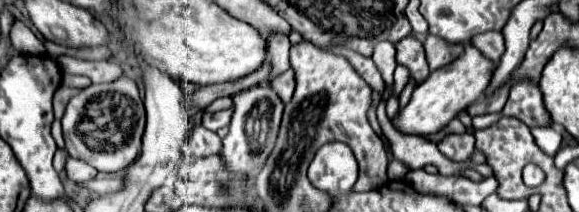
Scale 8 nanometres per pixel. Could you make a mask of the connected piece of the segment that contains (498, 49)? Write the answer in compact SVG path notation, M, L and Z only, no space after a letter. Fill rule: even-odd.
M487 32L487 34L479 34L471 40L489 60L497 62L503 56L505 50L505 38L501 32Z

